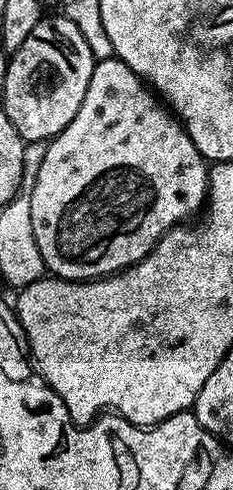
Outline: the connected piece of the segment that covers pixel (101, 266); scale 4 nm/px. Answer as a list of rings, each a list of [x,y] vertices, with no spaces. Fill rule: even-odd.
[[[115,55],[97,60],[90,79],[90,87],[86,91],[86,99],[82,99],[82,107],[78,107],[78,115],[70,119],[68,126],[58,136],[47,142],[47,147],[42,167],[38,167],[36,182],[28,198],[30,223],[34,223],[34,239],[44,260],[44,268],[53,277],[60,277],[64,281],[95,281],[97,277],[106,277],[110,273],[120,272],[121,269],[129,269],[131,265],[138,264],[159,243],[166,231],[170,231],[175,225],[187,222],[191,218],[188,217],[191,213],[199,214],[205,208],[209,162],[205,161],[198,147],[194,147],[190,135],[179,120],[161,104],[157,94]]]

